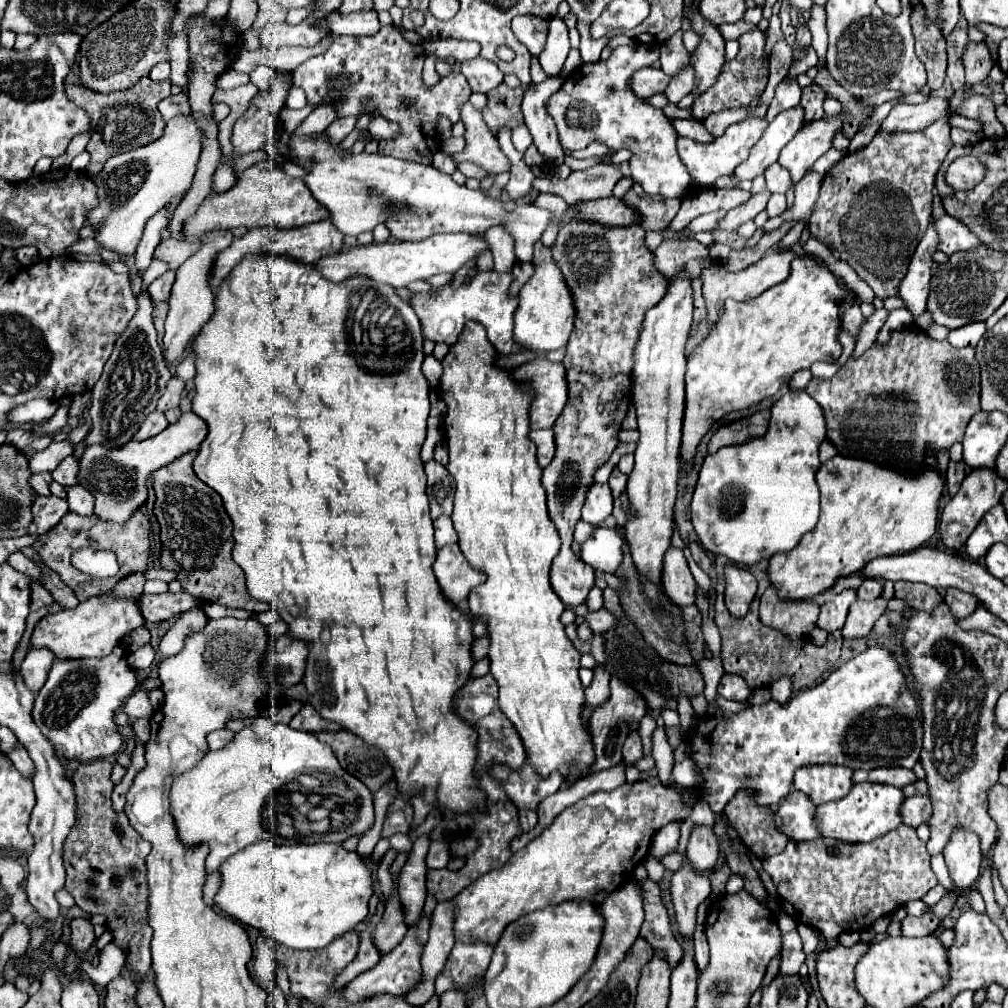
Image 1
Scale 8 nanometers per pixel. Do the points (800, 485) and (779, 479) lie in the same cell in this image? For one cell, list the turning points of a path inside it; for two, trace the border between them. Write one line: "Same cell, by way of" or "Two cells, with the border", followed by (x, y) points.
Same cell, by way of (789, 485)

